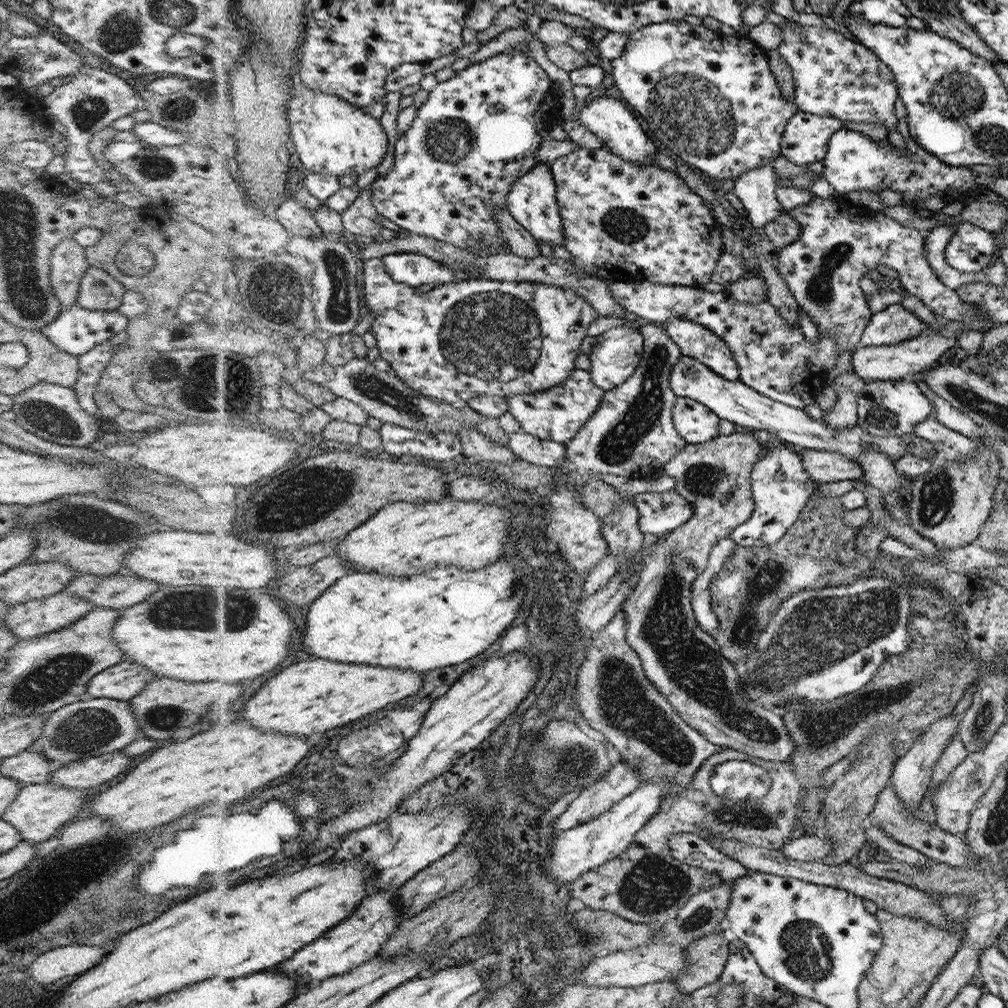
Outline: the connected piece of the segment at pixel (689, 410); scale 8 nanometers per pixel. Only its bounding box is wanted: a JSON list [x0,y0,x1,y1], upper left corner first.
[673,397,720,444]

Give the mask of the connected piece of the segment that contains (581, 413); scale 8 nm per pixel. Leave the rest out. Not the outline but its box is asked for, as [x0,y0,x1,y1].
[506,368,605,444]

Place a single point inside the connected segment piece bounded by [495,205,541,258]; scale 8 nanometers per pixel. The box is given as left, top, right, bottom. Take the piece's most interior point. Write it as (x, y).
(521, 243)

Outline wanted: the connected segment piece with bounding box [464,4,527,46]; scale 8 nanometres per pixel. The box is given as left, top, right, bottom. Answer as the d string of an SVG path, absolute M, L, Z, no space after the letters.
M516 4L502 7L488 29L480 32L471 28L464 30L464 44L470 43L472 40L478 40L482 46L486 41L497 37L505 30L526 24L526 16L527 13L524 9L520 6L516 8Z

